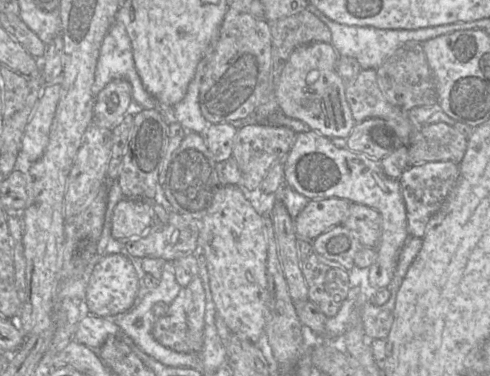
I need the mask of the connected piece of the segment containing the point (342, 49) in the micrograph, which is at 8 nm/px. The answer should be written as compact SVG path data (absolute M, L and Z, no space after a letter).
M307 4L306 8L319 18L330 30L331 44L339 56L353 57L359 63L361 69L376 70L397 48L407 42L425 42L439 35L448 34L459 30L461 23L451 23L447 25L432 26L420 29L379 29L365 26L350 26L339 24L325 16L314 5Z

